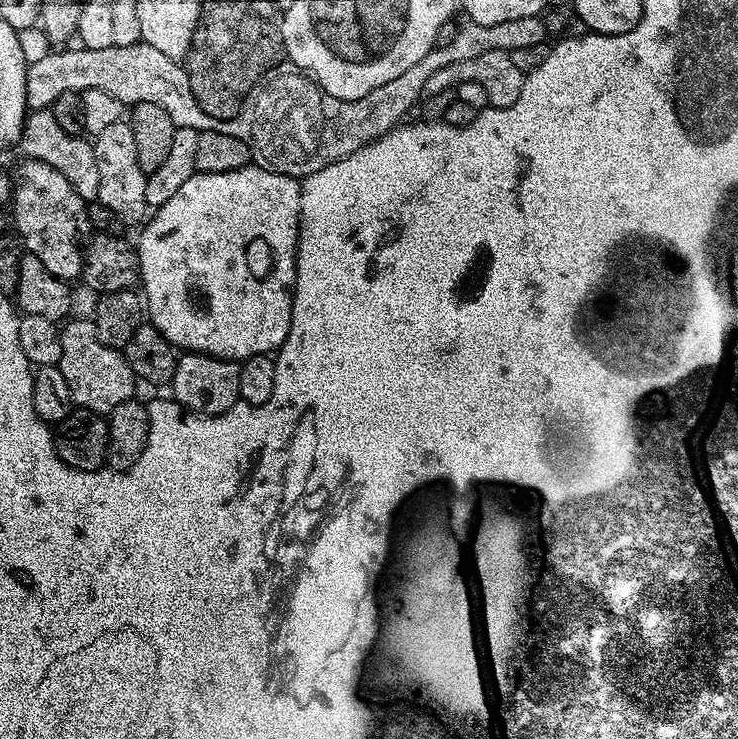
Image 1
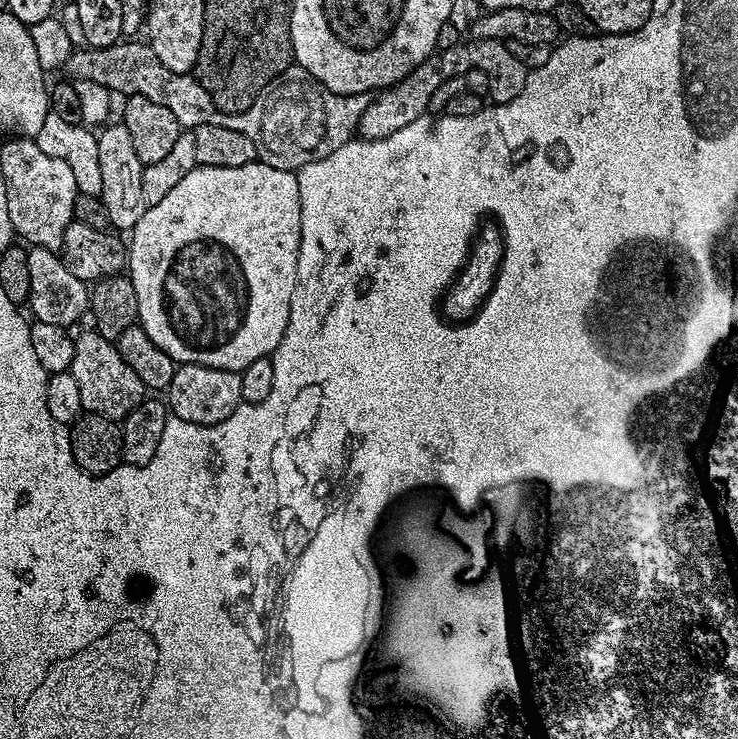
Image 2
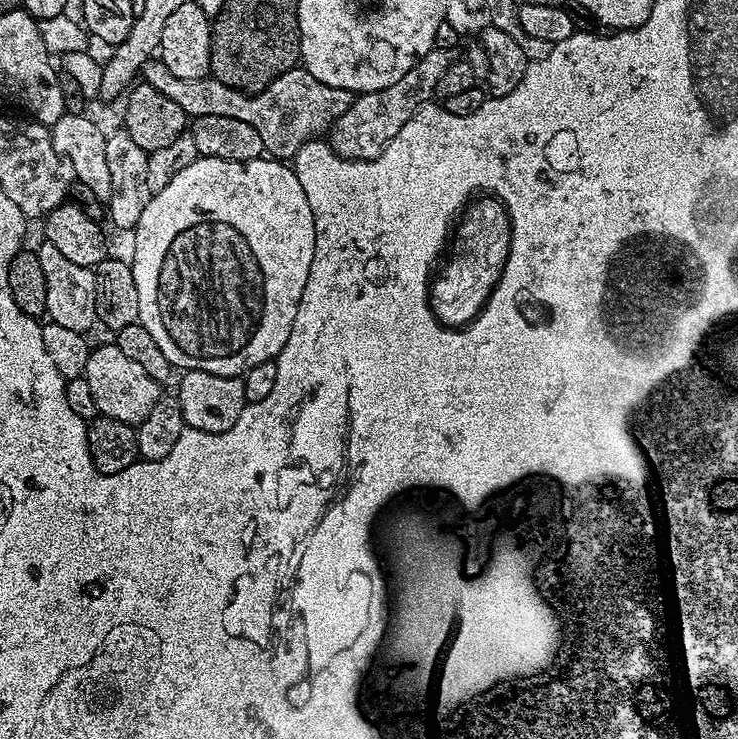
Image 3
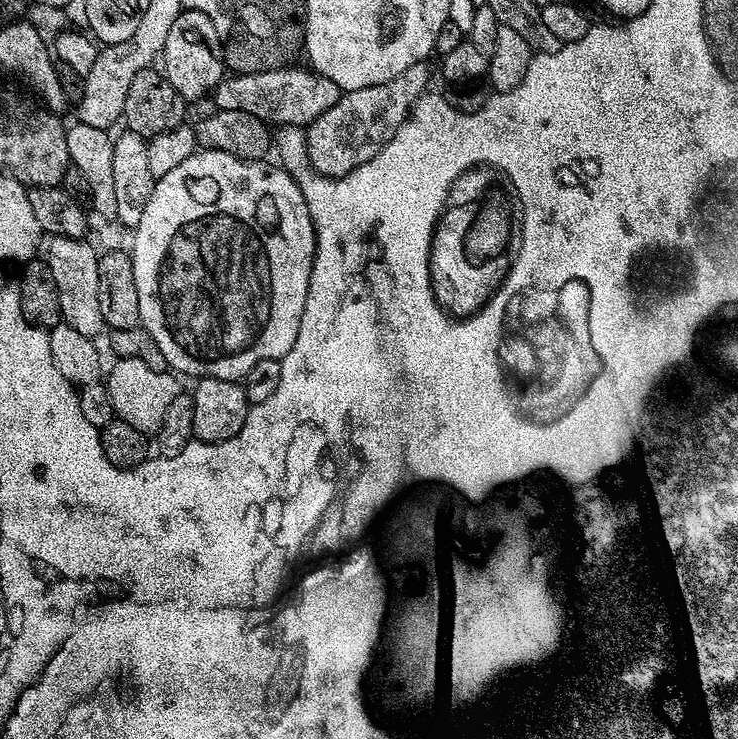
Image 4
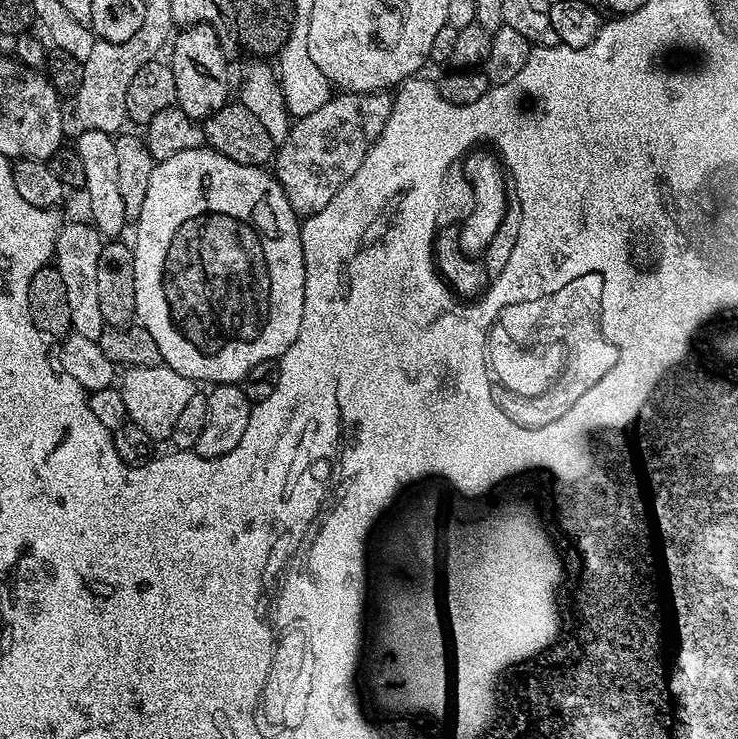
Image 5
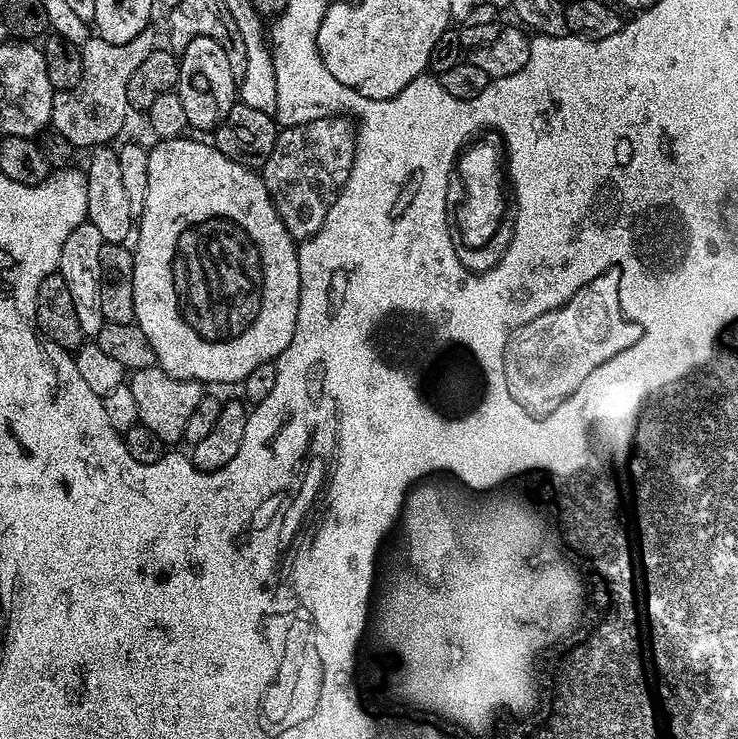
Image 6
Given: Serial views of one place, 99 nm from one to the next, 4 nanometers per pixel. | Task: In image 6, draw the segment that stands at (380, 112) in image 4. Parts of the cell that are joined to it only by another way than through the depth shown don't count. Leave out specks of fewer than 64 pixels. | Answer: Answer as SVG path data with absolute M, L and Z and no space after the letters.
M319 116L316 120L311 120L309 124L293 124L281 127L277 131L272 160L276 162L280 160L280 168L288 177L278 181L269 179L266 186L272 196L277 214L282 218L283 225L294 240L302 242L311 239L324 224L329 206L335 200L336 193L343 187L352 169L356 153L357 131L357 125L346 116Z

